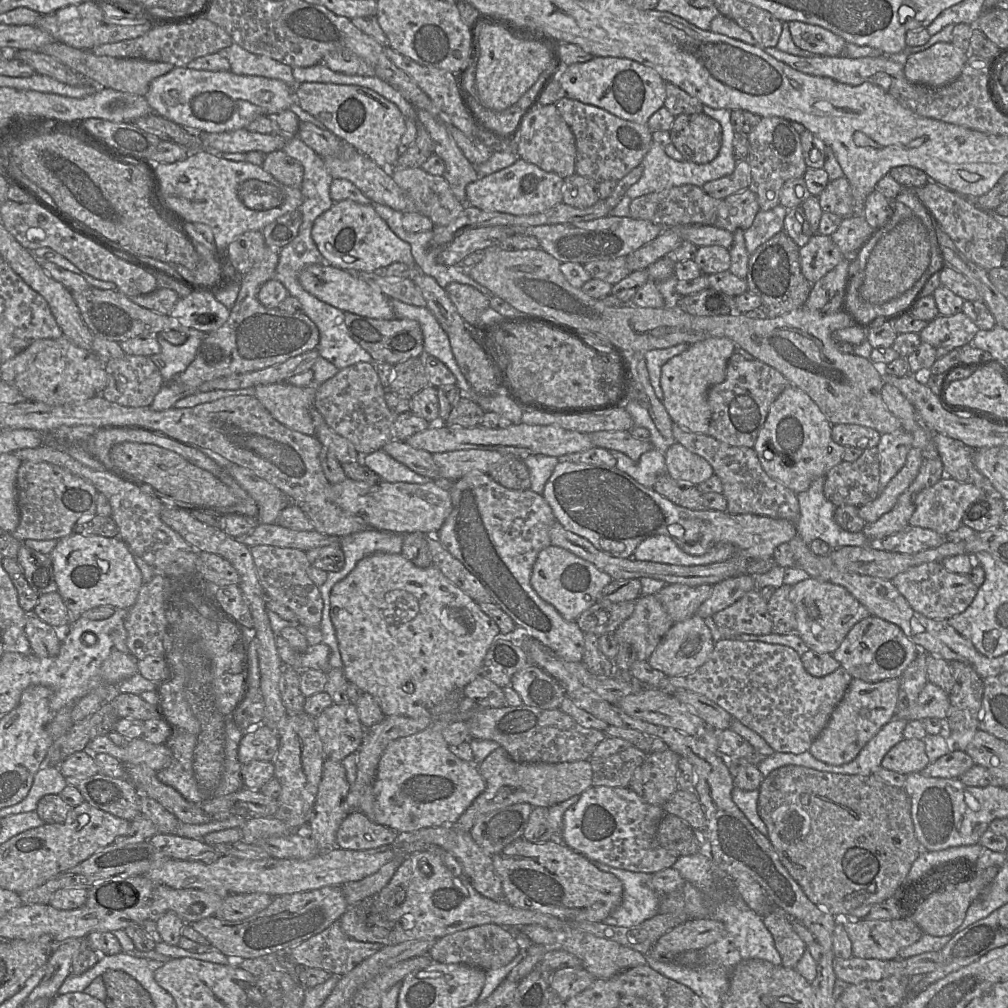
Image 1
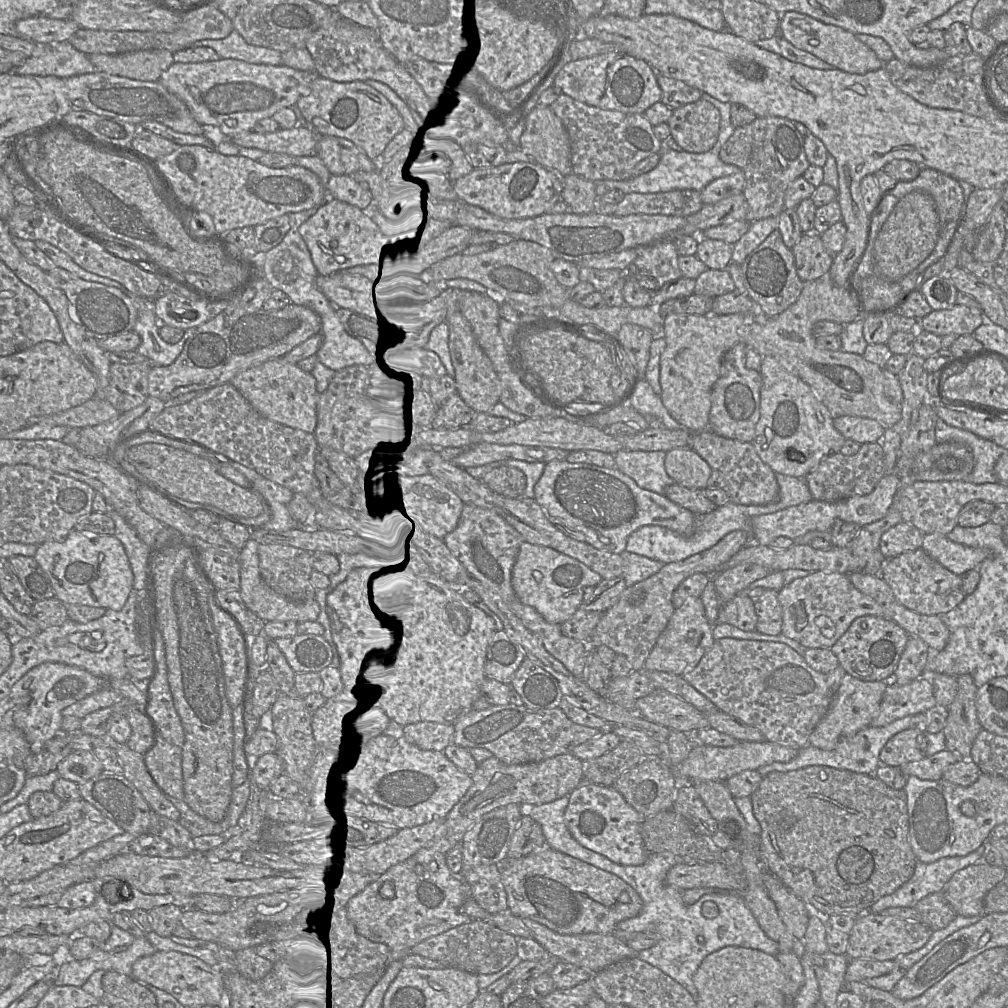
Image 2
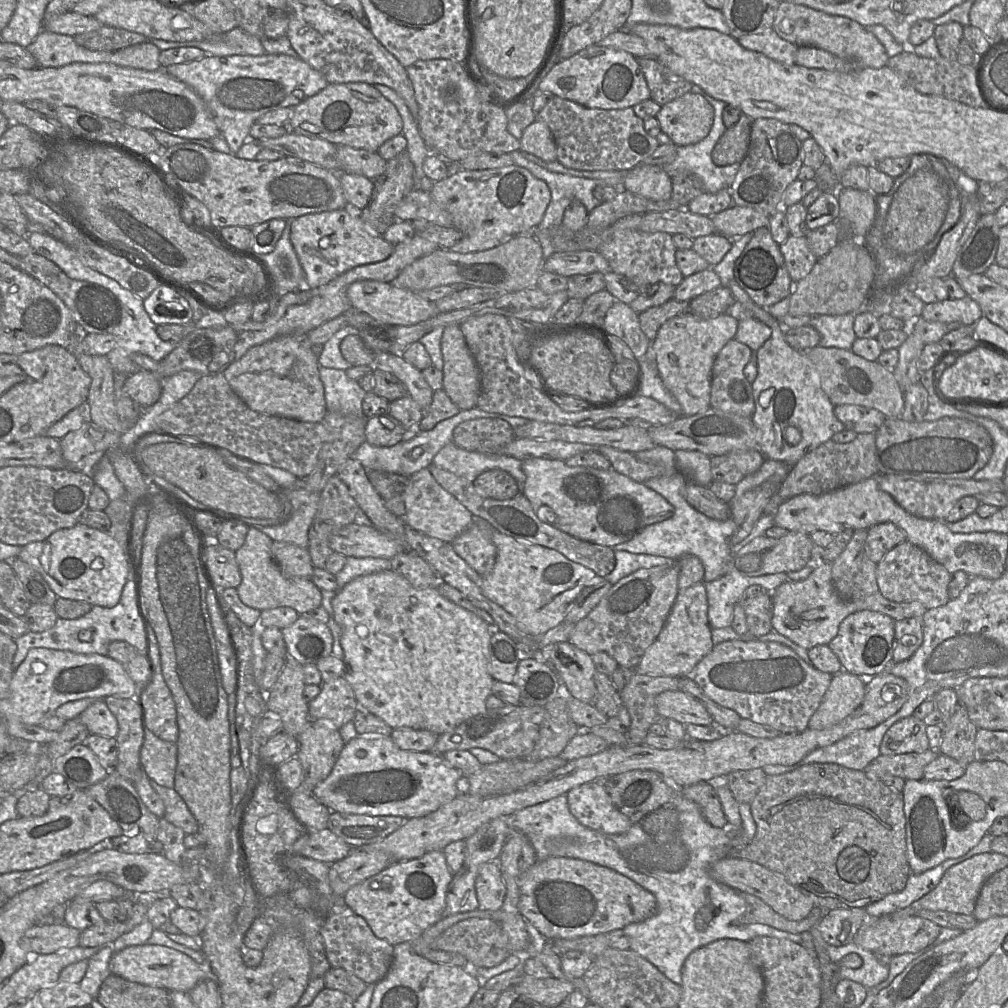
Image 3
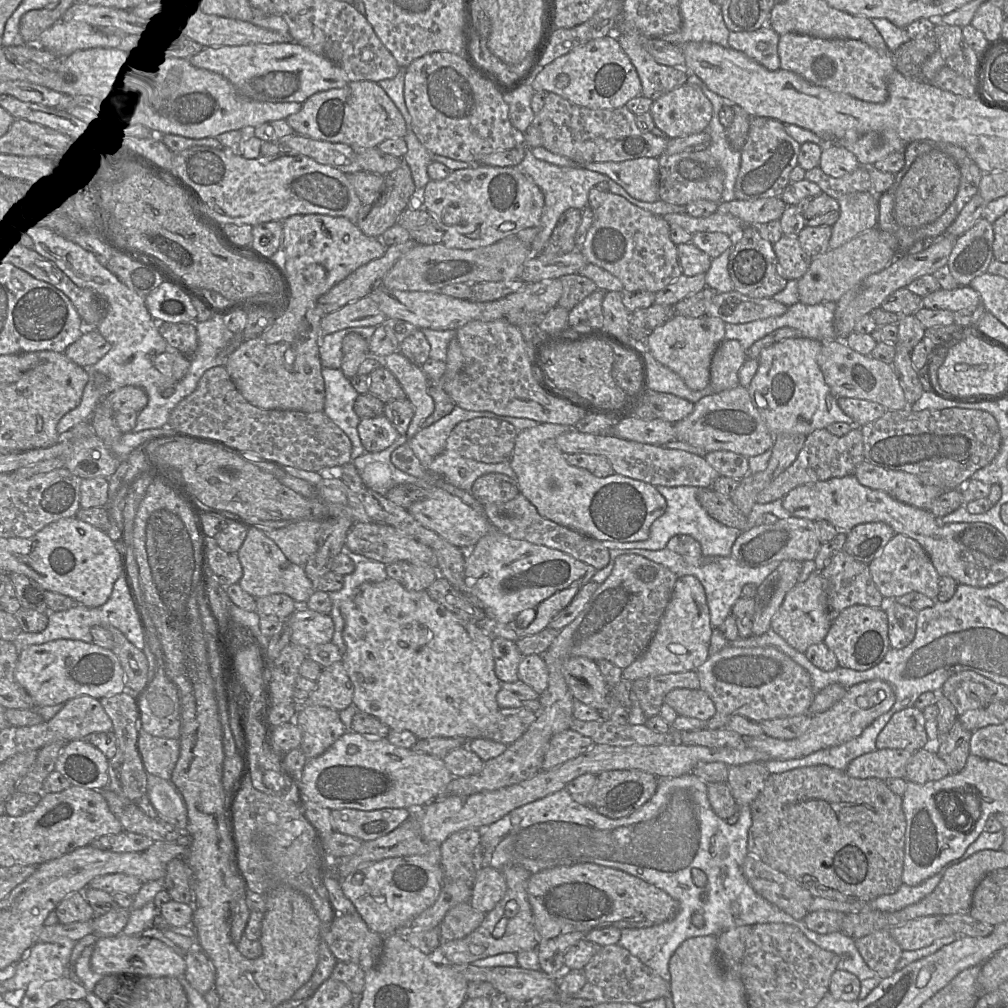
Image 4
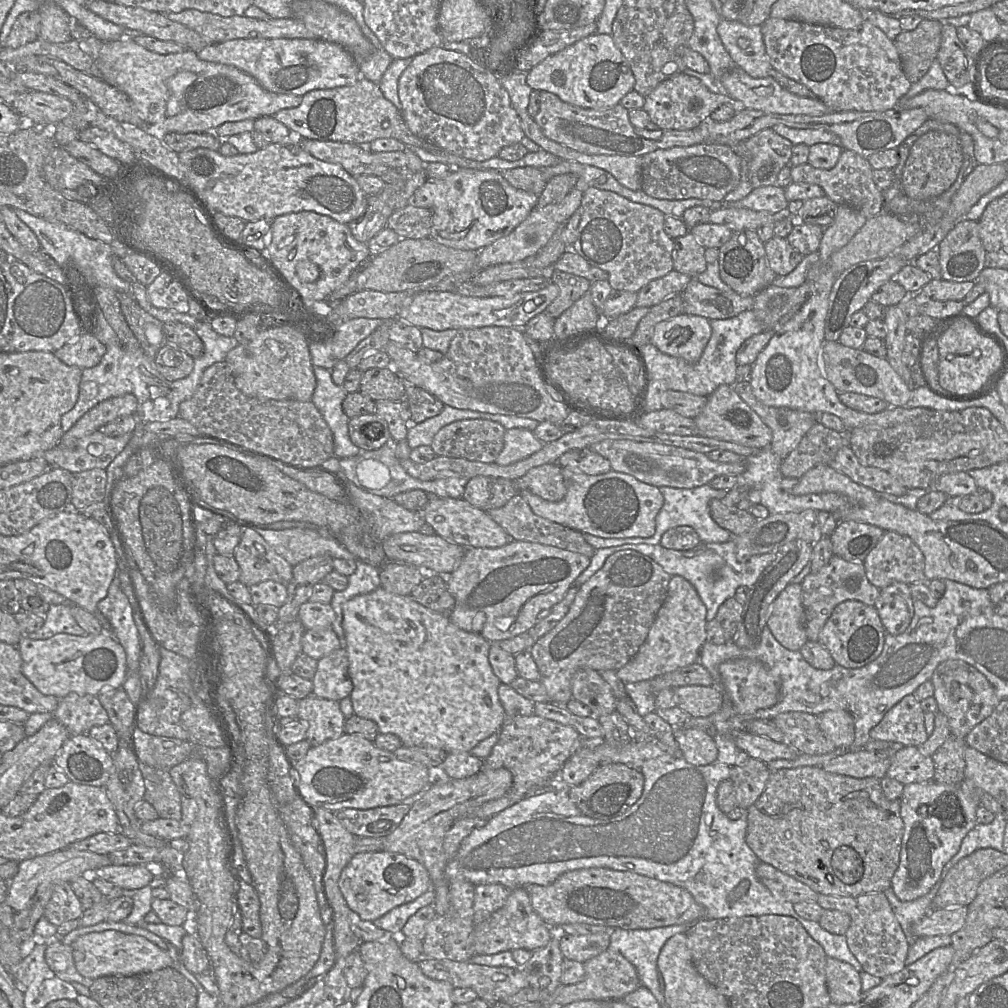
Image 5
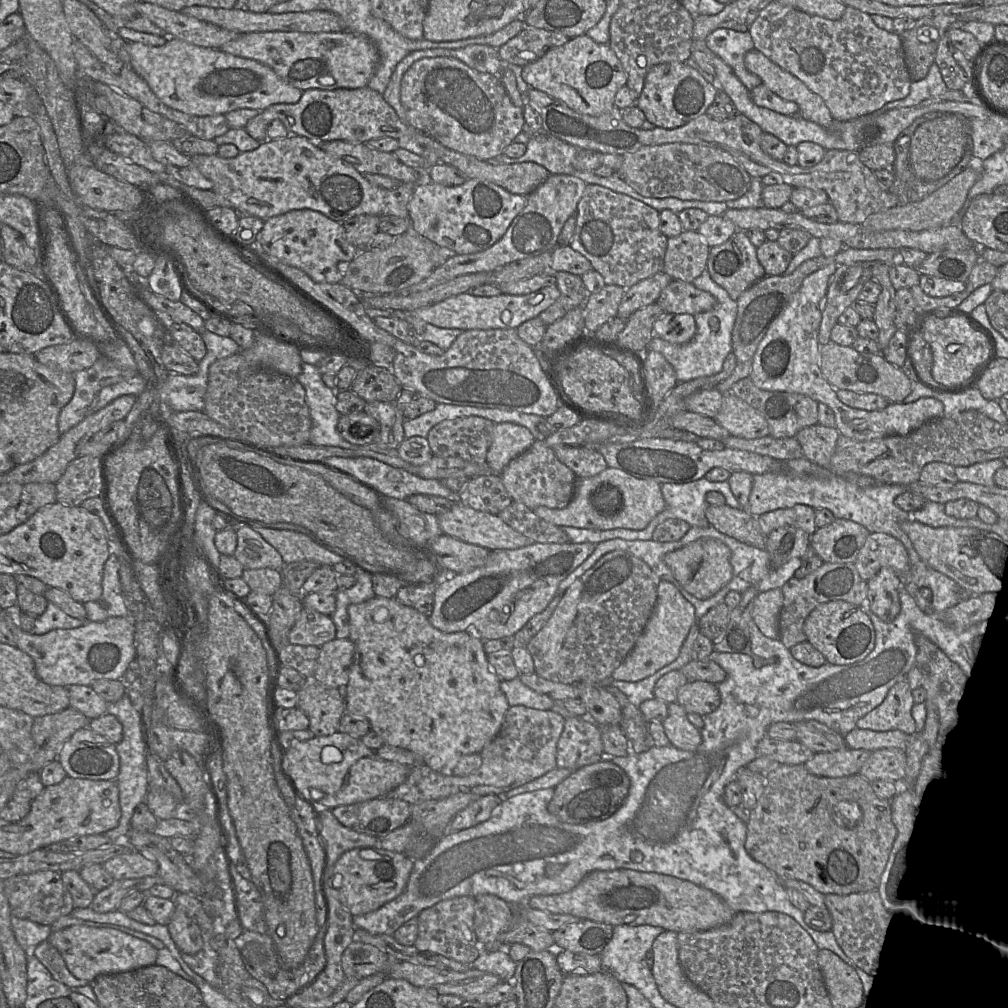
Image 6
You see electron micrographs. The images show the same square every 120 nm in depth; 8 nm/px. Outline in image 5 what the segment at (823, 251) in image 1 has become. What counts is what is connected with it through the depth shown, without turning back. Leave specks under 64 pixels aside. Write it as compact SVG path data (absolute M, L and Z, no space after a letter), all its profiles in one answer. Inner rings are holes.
M774 236L764 244L769 267L777 277L792 272L802 261L803 255L786 238Z

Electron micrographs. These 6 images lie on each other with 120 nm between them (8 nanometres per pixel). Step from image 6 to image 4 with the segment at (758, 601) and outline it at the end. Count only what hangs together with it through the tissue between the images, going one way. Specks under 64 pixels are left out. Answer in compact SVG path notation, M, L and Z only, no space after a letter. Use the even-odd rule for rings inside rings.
M815 569L806 581L790 589L771 620L770 629L801 653L810 645L823 642L832 623L819 573Z

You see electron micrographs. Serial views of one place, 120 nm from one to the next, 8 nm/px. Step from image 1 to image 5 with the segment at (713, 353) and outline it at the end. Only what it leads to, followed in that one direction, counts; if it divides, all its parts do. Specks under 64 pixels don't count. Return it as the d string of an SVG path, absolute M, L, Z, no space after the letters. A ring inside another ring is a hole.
M677 315L656 324L650 343L667 355L695 363L712 334L709 321L697 315Z

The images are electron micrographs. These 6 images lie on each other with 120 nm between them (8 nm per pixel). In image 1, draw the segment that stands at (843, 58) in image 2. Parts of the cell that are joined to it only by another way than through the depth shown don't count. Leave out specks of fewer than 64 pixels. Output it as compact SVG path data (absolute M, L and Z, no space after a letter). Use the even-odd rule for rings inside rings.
M801 21L788 22L791 37L800 49L819 56L840 56L846 41L833 32Z

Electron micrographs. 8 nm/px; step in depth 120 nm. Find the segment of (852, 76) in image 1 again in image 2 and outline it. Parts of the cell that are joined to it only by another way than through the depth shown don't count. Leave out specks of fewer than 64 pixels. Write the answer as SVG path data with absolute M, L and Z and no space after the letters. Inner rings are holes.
M778 32L769 39L756 41L755 44L760 48L779 54L792 62L800 63L810 68L822 70L834 69L832 65L826 63L815 55L796 48L784 39L784 37L781 37Z

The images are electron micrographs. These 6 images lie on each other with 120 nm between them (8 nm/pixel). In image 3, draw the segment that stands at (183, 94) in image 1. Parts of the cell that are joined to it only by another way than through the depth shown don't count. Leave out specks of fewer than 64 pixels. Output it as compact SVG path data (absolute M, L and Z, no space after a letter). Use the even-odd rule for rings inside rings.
M283 54L206 55L201 59L163 69L190 86L203 99L228 143L231 154L236 154L250 139L250 128L260 116L283 107L295 107L329 84L319 71L301 58Z

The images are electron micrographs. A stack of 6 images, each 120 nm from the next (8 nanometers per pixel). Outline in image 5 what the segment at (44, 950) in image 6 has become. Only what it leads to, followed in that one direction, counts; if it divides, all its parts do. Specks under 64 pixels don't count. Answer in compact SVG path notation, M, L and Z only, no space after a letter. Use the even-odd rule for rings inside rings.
M60 937L50 941L45 950L45 960L55 977L72 983L77 982L89 988L93 982L90 978L83 977L76 969L71 946L60 942Z

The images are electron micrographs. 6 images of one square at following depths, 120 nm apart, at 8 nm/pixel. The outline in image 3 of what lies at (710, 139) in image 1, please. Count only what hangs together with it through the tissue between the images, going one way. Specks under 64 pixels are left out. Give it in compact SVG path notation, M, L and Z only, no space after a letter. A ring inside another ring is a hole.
M691 91L661 106L655 118L674 144L688 146L709 134L714 108L702 95Z

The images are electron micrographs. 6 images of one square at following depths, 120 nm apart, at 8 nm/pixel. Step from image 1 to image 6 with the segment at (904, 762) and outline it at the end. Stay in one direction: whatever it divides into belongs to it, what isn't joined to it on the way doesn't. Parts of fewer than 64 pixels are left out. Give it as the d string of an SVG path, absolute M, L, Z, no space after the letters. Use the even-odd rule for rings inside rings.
M907 678L897 682L885 700L858 720L857 727L874 731L900 730L908 735L917 735L912 710L915 706Z

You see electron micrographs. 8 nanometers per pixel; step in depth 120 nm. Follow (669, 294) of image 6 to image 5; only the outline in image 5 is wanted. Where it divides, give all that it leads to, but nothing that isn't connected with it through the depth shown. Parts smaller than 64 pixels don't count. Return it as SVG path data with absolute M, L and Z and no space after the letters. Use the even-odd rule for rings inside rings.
M692 279L681 293L684 314L697 315L708 320L732 318L743 311L752 310L754 296L725 293Z

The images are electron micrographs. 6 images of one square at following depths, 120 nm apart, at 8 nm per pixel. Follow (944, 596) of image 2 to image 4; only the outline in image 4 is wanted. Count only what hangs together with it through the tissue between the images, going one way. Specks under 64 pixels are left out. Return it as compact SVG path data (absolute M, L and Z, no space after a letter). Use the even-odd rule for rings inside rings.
M895 534L882 552L867 565L876 588L884 598L898 598L910 592L919 592L936 600L940 576L927 553L915 540Z

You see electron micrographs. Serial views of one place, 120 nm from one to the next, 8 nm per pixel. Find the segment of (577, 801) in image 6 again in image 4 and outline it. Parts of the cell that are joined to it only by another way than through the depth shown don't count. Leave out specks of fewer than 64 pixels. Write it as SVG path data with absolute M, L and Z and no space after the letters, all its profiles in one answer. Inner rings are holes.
M641 770L605 771L597 775L596 783L589 794L586 806L590 806L597 813L611 819L626 817L652 798L658 783L659 778Z

